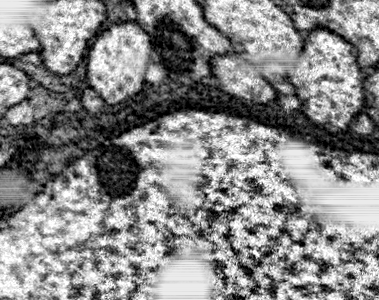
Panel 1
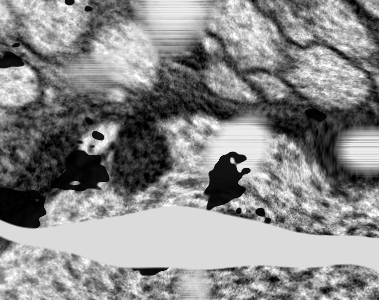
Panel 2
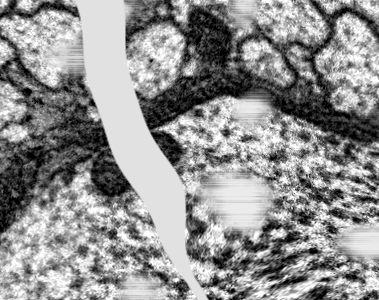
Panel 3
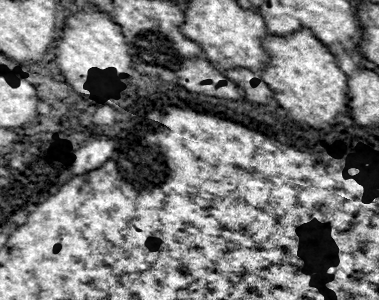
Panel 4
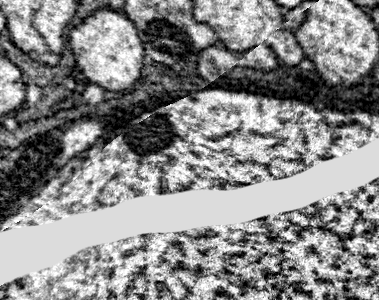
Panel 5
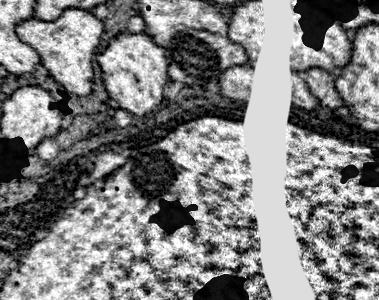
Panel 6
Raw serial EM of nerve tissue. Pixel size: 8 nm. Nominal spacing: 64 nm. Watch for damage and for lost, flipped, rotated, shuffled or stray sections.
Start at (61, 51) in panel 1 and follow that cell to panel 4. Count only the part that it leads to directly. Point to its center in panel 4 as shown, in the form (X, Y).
(23, 28)

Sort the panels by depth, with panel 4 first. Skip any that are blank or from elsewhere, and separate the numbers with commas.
4, 2, 5, 6, 3, 1

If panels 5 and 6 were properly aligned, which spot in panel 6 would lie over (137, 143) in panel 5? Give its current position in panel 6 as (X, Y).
(144, 178)

